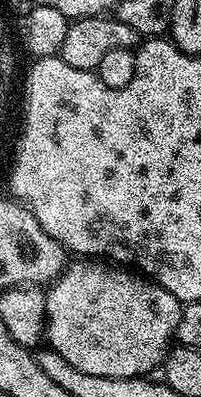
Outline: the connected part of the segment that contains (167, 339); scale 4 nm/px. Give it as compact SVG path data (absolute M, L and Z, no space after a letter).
M81 257L70 262L45 291L45 318L47 343L63 357L63 361L91 373L95 377L136 379L148 376L162 366L168 355L181 316L179 299L153 282L121 265L110 265L93 257Z

